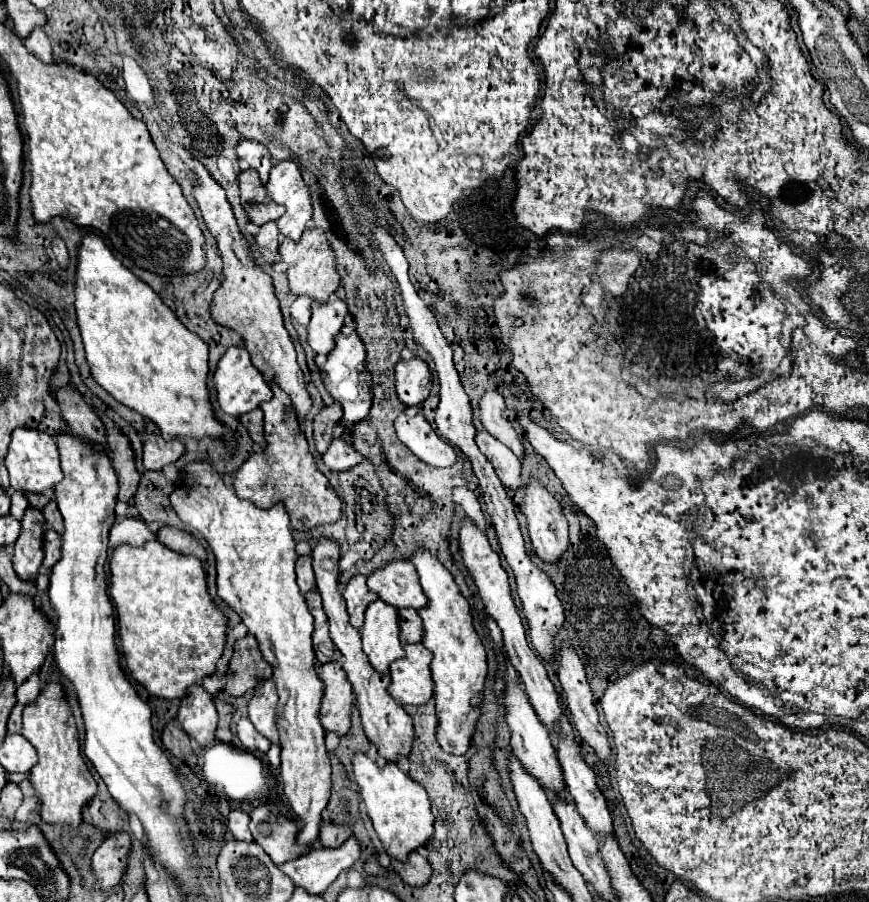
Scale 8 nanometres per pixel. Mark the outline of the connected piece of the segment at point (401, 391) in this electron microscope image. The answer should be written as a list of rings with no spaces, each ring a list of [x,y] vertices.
[[[421,358],[399,362],[395,368],[395,392],[405,406],[421,404],[431,390],[431,372]]]

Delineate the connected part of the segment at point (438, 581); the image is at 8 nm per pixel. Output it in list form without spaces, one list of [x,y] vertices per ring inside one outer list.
[[[415,546],[409,558],[417,572],[419,584],[429,598],[427,606],[419,610],[423,620],[423,646],[433,652],[431,674],[435,684],[435,706],[437,706],[437,742],[439,746],[455,756],[461,756],[469,748],[475,722],[479,718],[479,704],[483,700],[483,682],[487,676],[487,654],[473,628],[469,602],[459,592],[449,570],[427,550],[427,546]]]

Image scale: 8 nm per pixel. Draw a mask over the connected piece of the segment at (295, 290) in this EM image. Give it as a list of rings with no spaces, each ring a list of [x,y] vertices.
[[[305,230],[299,242],[293,242],[285,238],[279,246],[281,260],[289,266],[287,278],[289,278],[289,290],[293,296],[309,296],[315,302],[327,302],[329,296],[339,286],[339,274],[335,274],[335,256],[331,246],[327,246],[327,238],[323,230]]]

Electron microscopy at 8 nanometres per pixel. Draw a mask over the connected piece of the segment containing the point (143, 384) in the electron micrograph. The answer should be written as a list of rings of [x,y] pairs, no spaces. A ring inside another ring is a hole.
[[[85,234],[77,250],[75,310],[91,374],[95,382],[103,390],[107,390],[117,402],[129,406],[131,410],[155,422],[163,438],[213,436],[213,438],[225,438],[229,444],[233,444],[231,430],[223,426],[219,420],[215,420],[209,404],[207,344],[197,334],[191,334],[175,318],[175,314],[159,300],[159,296],[131,270],[127,270],[111,254],[105,242],[95,234]]]

